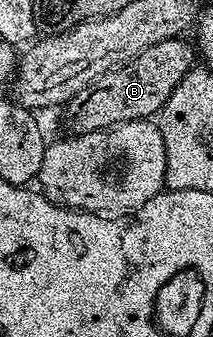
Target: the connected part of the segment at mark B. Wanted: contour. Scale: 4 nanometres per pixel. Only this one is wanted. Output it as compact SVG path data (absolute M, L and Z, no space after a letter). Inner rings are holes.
M186 37L161 40L161 44L153 44L153 48L145 48L130 62L105 72L97 80L93 80L77 96L65 103L63 126L68 135L97 132L101 128L109 128L113 124L132 122L133 120L151 120L163 109L169 96L179 86L187 73L196 65L197 50L187 43Z

